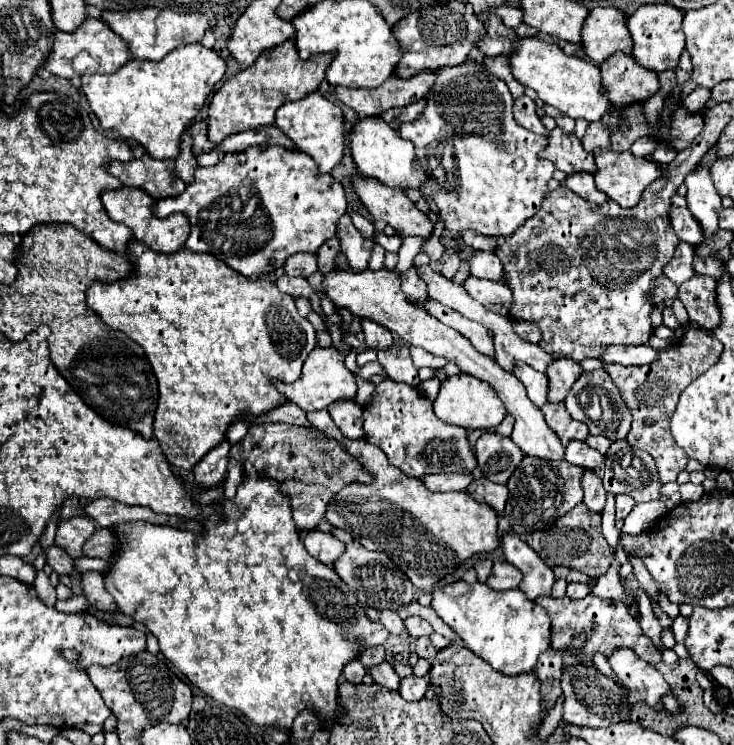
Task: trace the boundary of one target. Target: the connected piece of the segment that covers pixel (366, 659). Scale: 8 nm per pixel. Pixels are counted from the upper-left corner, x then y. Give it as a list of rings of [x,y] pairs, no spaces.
[[[363,647],[363,655],[359,655],[359,661],[363,663],[363,667],[379,665],[385,661],[385,651],[383,647]]]

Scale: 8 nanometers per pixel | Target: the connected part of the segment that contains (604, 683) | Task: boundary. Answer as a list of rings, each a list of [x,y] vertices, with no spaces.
[[[575,663],[575,665],[563,667],[561,689],[563,689],[563,721],[565,723],[603,729],[613,723],[629,719],[629,713],[631,713],[629,693],[619,683],[605,677],[595,665],[587,667],[583,663]]]

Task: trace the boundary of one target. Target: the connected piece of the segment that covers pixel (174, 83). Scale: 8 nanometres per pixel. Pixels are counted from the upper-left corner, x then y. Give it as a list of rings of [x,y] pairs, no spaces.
[[[191,43],[187,47],[177,47],[161,61],[139,61],[129,59],[119,71],[111,75],[85,75],[81,77],[81,93],[87,97],[89,107],[97,115],[103,129],[115,131],[123,139],[135,139],[141,143],[147,153],[155,159],[175,159],[179,155],[179,137],[187,129],[187,125],[195,119],[205,99],[225,75],[225,61],[213,51],[199,43]]]

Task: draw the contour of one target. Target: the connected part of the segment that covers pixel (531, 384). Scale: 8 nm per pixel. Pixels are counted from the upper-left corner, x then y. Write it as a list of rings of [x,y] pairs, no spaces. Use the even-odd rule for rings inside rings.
[[[515,363],[513,375],[525,385],[527,389],[527,397],[537,405],[545,405],[547,401],[547,375],[535,371],[533,367],[525,365],[525,363]]]

